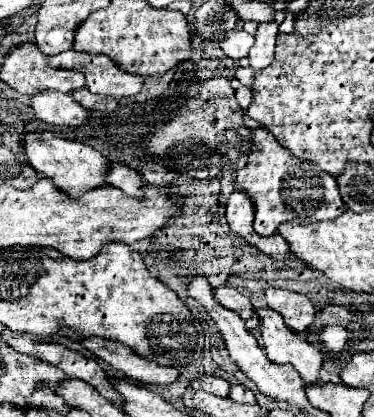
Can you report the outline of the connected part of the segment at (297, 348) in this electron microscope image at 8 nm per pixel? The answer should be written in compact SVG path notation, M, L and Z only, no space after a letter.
M270 308L258 310L266 354L276 364L292 364L306 384L320 384L322 352L300 334L286 328L282 316Z

